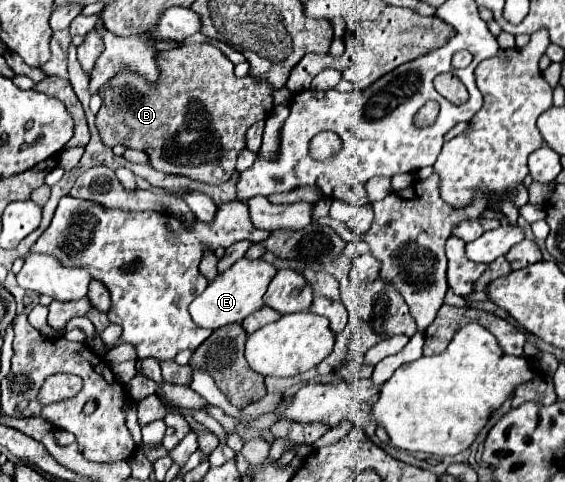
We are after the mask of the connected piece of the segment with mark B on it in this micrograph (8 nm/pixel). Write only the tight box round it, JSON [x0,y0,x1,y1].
[97,43,273,185]

